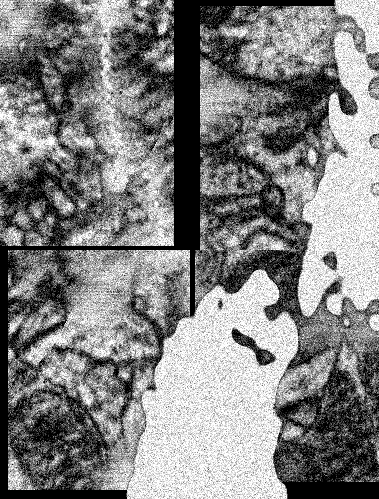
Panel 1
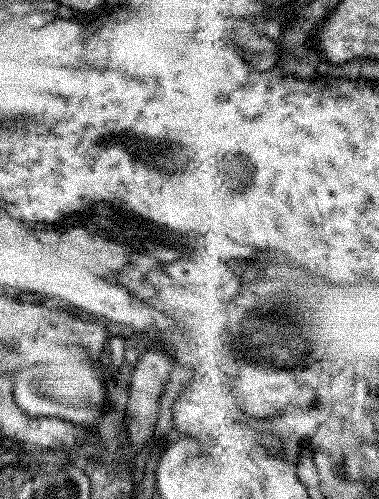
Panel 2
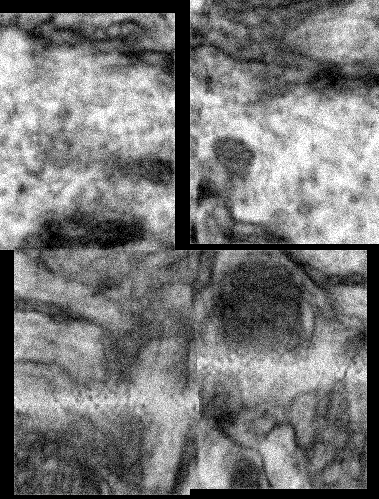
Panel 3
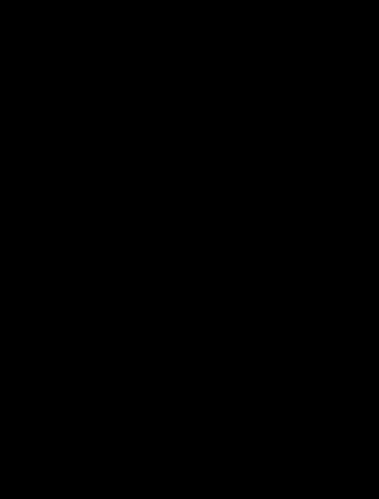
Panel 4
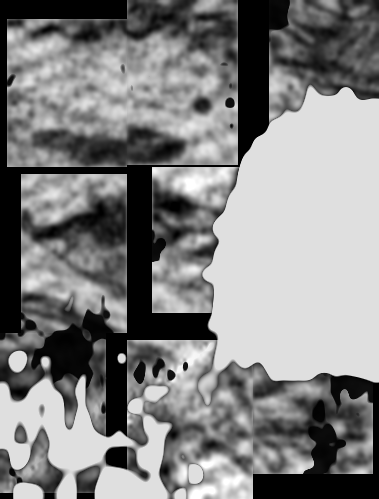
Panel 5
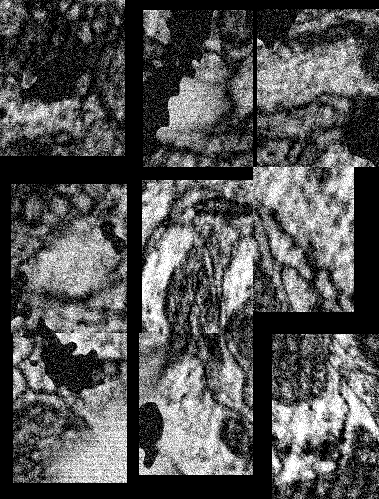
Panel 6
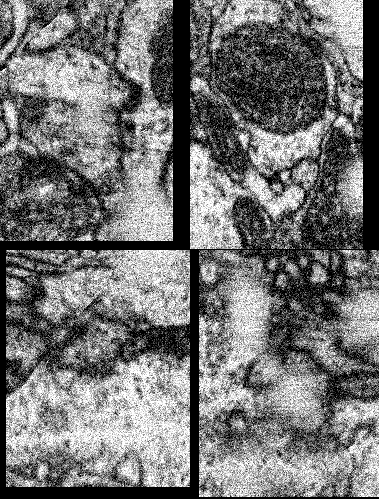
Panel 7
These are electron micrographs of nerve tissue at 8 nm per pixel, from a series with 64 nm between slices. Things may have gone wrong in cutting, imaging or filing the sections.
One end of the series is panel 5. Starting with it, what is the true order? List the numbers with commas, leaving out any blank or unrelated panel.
5, 2, 3, 7, 1, 6

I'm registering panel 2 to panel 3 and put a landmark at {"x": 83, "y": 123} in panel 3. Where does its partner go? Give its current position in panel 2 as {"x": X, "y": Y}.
{"x": 121, "y": 101}

